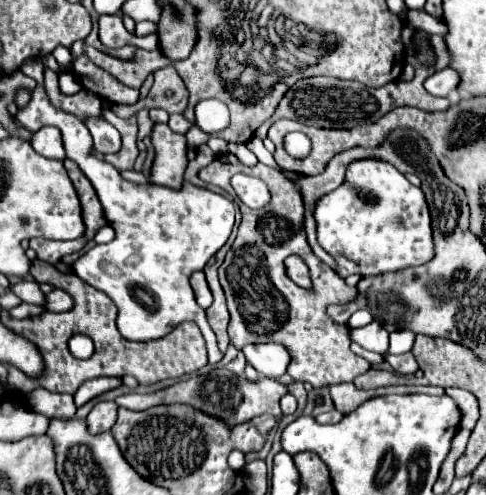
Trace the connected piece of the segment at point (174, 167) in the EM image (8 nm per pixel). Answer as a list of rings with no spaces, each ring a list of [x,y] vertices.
[[[155,124],[151,132],[155,160],[149,172],[149,184],[181,188],[183,170],[187,166],[187,142],[183,134],[175,134],[167,124]]]

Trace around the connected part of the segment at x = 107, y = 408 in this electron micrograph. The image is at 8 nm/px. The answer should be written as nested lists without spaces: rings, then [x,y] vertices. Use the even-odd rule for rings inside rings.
[[[99,402],[87,416],[87,428],[91,434],[109,432],[117,418],[117,404],[115,402]]]

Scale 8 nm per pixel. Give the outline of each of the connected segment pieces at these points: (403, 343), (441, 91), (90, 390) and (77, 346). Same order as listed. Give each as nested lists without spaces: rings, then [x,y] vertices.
[[[399,330],[391,334],[391,342],[389,342],[389,352],[391,354],[405,354],[411,350],[415,340],[415,334],[409,330]]]
[[[445,68],[445,70],[439,70],[435,72],[433,76],[429,76],[425,80],[425,88],[433,94],[433,96],[443,96],[447,98],[453,90],[457,90],[459,86],[459,74],[453,72],[453,68]]]
[[[93,378],[93,380],[87,380],[77,392],[75,392],[75,404],[77,408],[81,408],[83,404],[87,404],[89,400],[101,396],[103,392],[109,392],[113,388],[119,388],[121,386],[121,380],[119,378]]]
[[[75,334],[71,340],[69,340],[69,350],[73,356],[78,358],[87,358],[94,353],[94,344],[83,334]]]

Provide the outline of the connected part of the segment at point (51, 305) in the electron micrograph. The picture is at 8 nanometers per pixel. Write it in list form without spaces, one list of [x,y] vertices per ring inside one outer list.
[[[53,290],[51,294],[47,294],[47,304],[43,304],[43,308],[49,312],[65,312],[71,306],[73,306],[73,300],[63,290]]]

